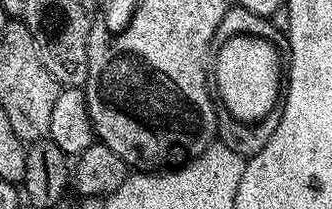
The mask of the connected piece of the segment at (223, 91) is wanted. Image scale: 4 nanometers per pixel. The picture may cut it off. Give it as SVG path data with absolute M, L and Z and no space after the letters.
M246 35L242 37L226 37L224 40L220 42L221 50L216 50L215 53L215 61L217 57L217 66L212 66L211 69L211 77L212 80L215 82L215 93L216 96L219 98L220 104L227 110L227 112L235 118L237 121L241 121L244 125L256 125L258 123L265 123L268 122L268 117L271 116L272 118L274 114L278 112L279 109L279 102L282 100L283 97L283 57L281 61L281 57L277 54L277 49L272 40L266 39L264 37L248 37Z

